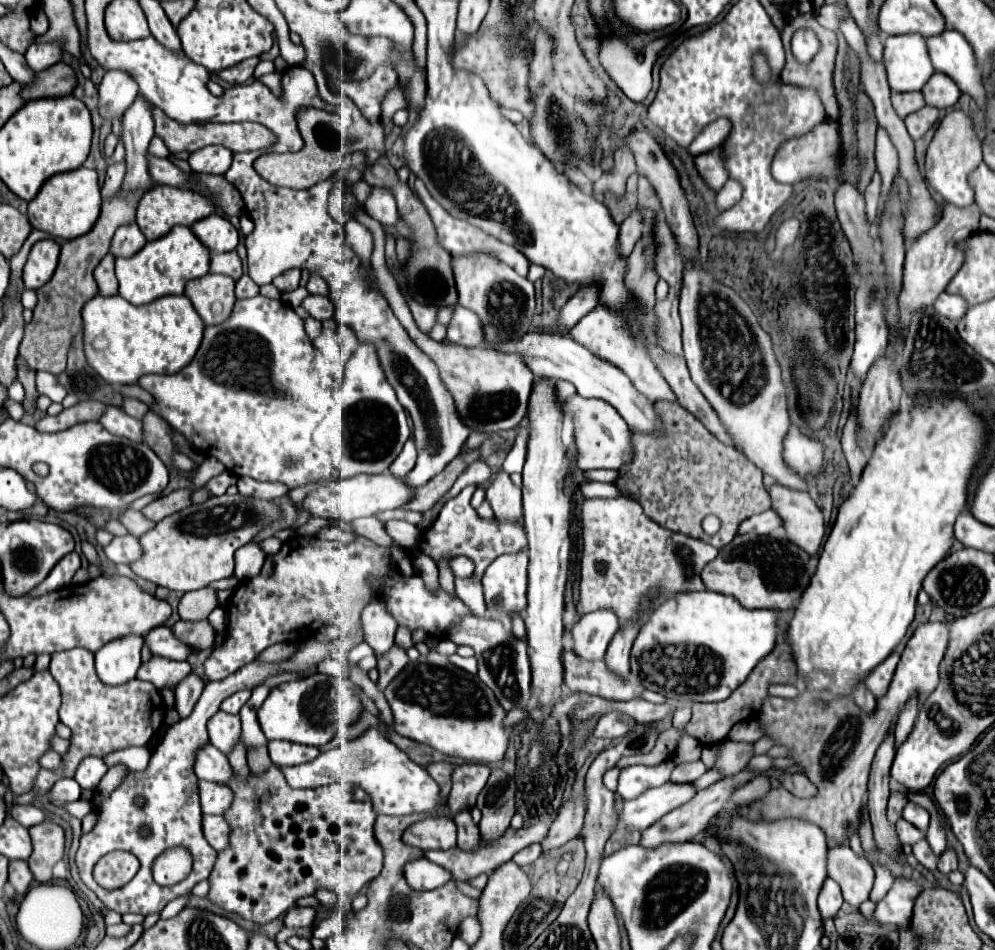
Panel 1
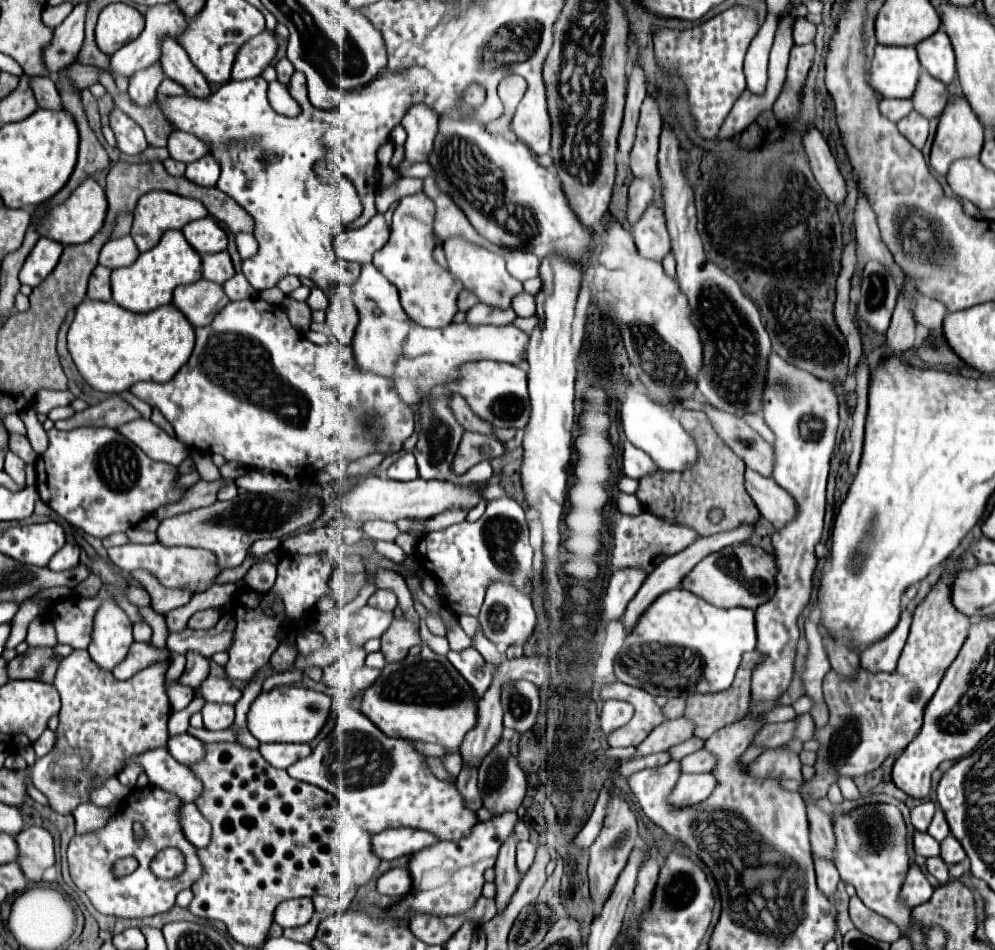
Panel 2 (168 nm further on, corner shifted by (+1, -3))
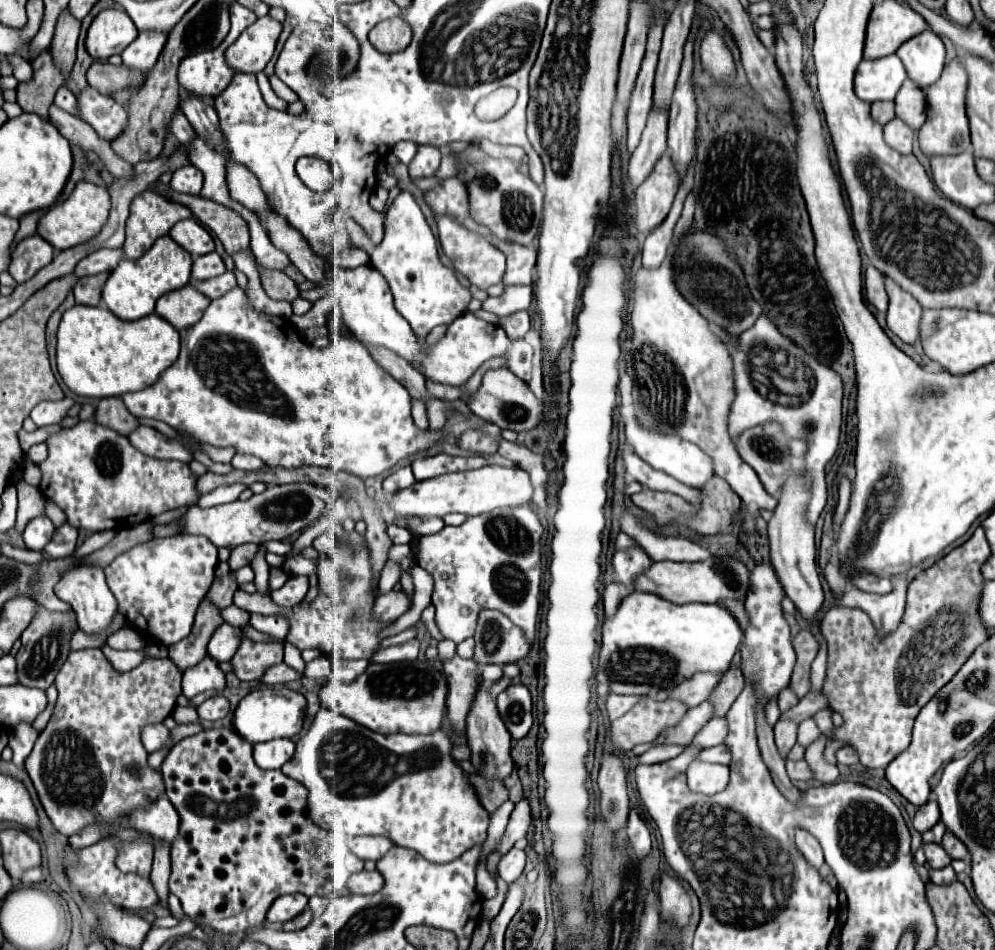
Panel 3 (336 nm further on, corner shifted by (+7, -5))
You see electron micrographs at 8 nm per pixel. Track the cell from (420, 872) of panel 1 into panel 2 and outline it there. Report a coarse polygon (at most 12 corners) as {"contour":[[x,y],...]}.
{"contour":[[389,869],[377,879],[377,891],[403,897],[411,891],[407,869]]}

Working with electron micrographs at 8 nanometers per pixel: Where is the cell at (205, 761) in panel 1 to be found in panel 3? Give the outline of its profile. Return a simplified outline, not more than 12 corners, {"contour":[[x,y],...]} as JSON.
{"contour":[[147,725],[141,733],[147,753],[169,747],[165,725]]}

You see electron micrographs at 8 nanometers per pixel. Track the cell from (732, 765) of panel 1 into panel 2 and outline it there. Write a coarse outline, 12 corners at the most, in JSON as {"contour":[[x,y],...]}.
{"contour":[[795,719],[767,723],[755,745],[775,749],[793,739]]}

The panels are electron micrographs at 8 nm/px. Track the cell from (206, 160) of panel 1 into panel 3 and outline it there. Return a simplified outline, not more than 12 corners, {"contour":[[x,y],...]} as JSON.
{"contour":[[183,165],[169,185],[179,193],[199,195],[203,173]]}

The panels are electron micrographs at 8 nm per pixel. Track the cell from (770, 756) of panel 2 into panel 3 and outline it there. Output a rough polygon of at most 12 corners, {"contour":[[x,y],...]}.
{"contour":[[777,721],[775,745],[787,759],[795,745],[797,725],[793,721]]}

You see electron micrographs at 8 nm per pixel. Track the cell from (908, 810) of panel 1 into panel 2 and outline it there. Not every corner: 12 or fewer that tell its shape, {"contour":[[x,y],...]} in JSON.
{"contour":[[933,799],[911,811],[911,823],[917,831],[927,831],[935,805]]}

